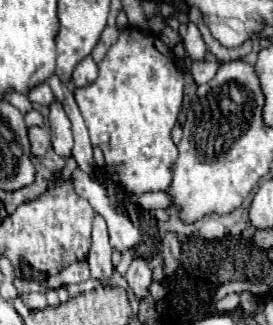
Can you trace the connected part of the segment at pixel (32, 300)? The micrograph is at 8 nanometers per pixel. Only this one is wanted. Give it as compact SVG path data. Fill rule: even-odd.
M24 293L20 295L20 299L28 305L28 309L44 309L48 305L44 293Z

